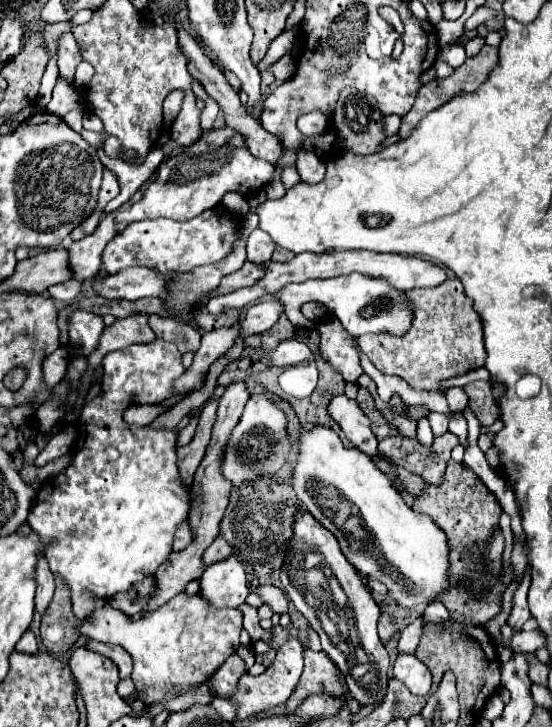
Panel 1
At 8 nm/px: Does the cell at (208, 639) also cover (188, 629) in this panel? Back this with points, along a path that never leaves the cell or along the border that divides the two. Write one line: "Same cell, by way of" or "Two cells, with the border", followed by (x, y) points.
Same cell, by way of (206, 633)

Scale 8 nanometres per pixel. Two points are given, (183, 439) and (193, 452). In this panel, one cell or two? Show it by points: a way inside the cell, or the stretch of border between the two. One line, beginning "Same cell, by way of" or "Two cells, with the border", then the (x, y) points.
Two cells, with the border (178, 448), (189, 444), (193, 436), (195, 436), (197, 424), (199, 424), (199, 416), (201, 416), (202, 411)

